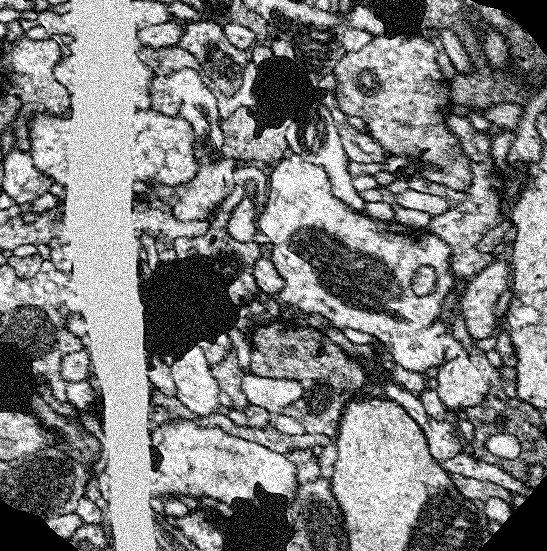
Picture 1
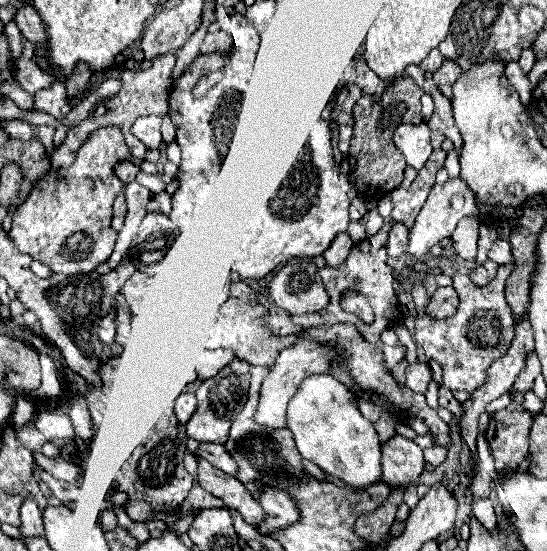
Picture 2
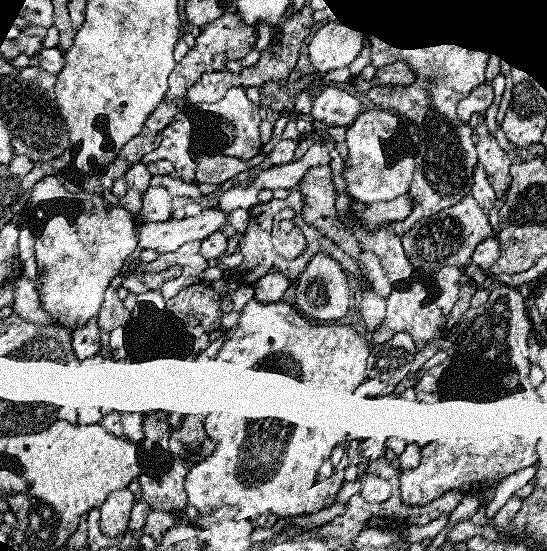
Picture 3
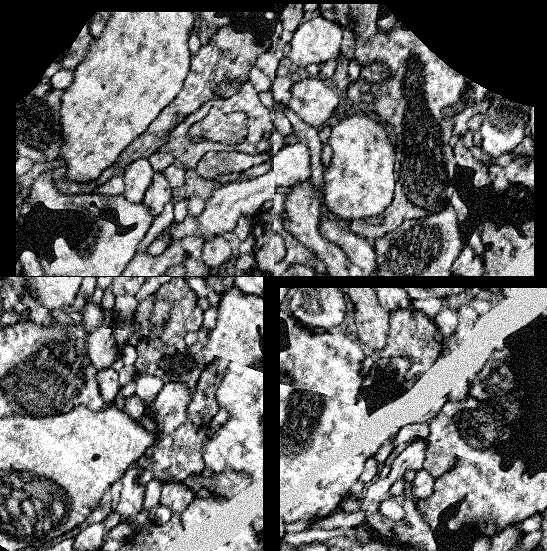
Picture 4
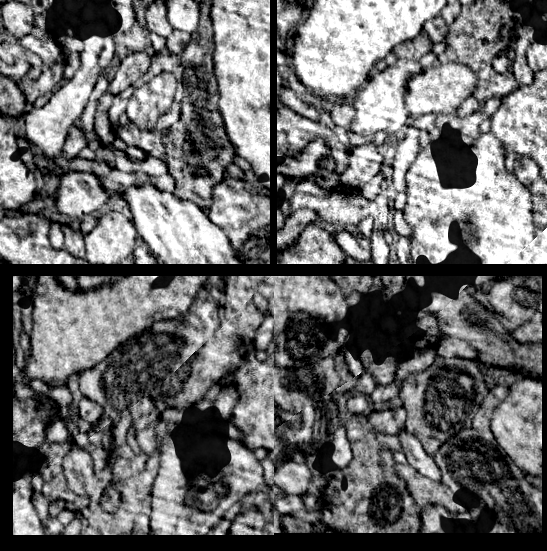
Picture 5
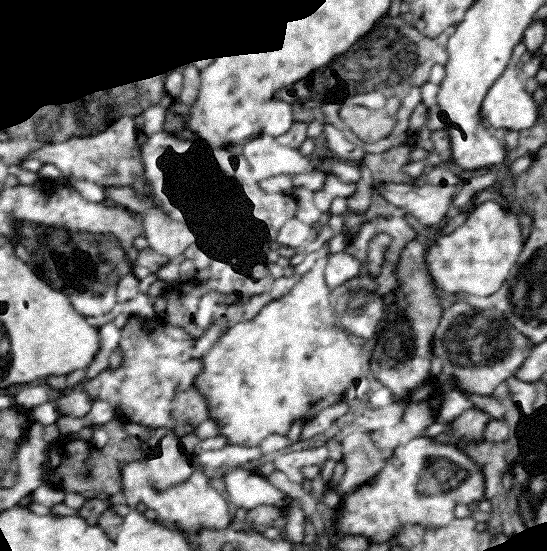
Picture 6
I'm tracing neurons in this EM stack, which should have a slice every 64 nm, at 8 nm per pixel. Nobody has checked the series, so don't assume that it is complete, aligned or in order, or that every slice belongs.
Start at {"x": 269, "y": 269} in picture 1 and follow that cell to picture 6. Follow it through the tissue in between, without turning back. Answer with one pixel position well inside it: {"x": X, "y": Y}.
{"x": 340, "y": 267}

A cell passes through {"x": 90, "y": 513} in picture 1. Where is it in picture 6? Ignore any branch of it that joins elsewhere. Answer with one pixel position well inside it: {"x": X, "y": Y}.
{"x": 173, "y": 82}

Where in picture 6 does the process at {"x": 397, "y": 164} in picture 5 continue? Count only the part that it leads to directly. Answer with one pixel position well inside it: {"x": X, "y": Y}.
{"x": 229, "y": 454}

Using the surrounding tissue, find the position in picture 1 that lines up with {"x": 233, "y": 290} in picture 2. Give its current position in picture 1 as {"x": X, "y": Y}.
{"x": 285, "y": 145}

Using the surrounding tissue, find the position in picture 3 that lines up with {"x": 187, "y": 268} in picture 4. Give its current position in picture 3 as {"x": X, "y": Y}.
{"x": 185, "y": 265}

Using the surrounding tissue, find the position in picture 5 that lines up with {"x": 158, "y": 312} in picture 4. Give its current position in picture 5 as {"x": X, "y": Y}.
{"x": 83, "y": 474}

